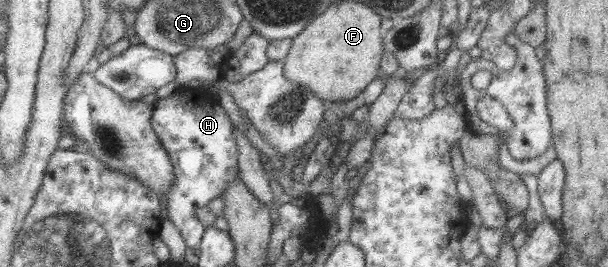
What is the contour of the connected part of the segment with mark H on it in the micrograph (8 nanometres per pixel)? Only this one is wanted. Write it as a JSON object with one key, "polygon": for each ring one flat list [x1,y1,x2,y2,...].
{"polygon":[[184,86,169,97,159,98,155,104,154,127,171,153,177,173,175,184,165,198,168,218,182,230,188,246,198,251,208,226,197,216,197,211,224,196,231,184,242,178,242,146,237,127,211,92]]}

